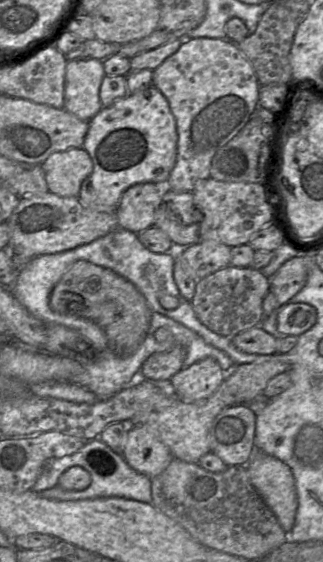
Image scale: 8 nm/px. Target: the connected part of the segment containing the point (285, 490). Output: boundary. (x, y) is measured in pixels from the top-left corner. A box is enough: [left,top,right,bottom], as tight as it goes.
[246,445,298,533]

